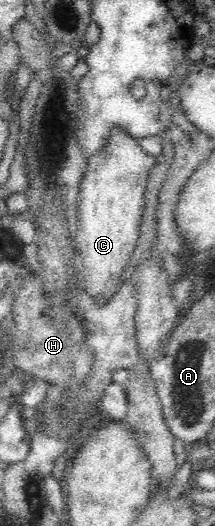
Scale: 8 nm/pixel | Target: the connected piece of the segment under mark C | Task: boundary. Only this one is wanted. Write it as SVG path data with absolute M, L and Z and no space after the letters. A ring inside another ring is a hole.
M121 129L111 131L105 148L88 158L75 204L75 246L82 261L84 281L81 286L94 299L99 296L107 300L113 298L129 272L127 263L133 261L133 249L139 237L147 176L158 162L157 157L141 149L137 139Z

